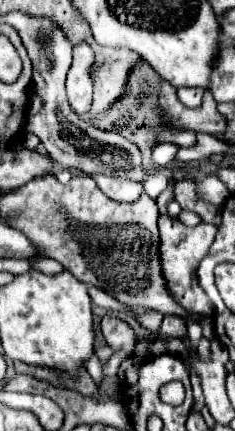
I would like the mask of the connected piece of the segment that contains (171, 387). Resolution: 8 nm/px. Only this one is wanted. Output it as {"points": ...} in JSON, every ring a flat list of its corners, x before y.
{"points":[[180,381,168,382,160,388,160,400,166,404,182,404,185,399,185,388]]}

